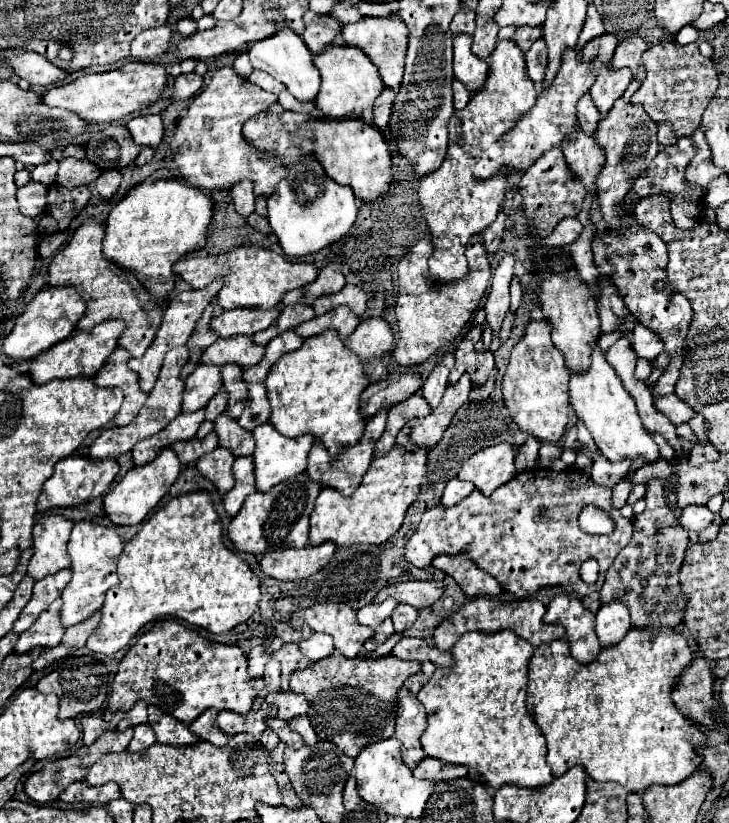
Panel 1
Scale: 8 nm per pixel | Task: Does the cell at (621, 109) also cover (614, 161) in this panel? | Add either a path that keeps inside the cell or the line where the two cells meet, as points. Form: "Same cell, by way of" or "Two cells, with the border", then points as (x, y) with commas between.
Same cell, by way of (615, 154)

